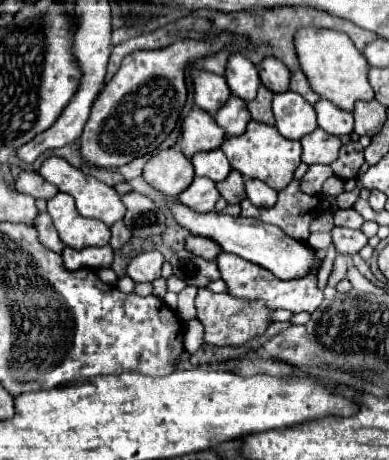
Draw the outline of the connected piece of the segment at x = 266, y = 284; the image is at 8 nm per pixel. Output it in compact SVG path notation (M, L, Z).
M221 251L217 255L215 263L219 267L221 279L227 285L227 293L233 295L233 297L241 297L241 299L245 299L249 303L261 299L267 309L287 309L291 313L301 313L301 311L313 313L323 303L323 291L317 287L317 269L311 269L305 277L283 281L283 279L277 279L267 269L263 269L263 267L259 267L255 263L249 263L249 261L241 259L241 257L233 257L231 253L225 253L225 251Z

